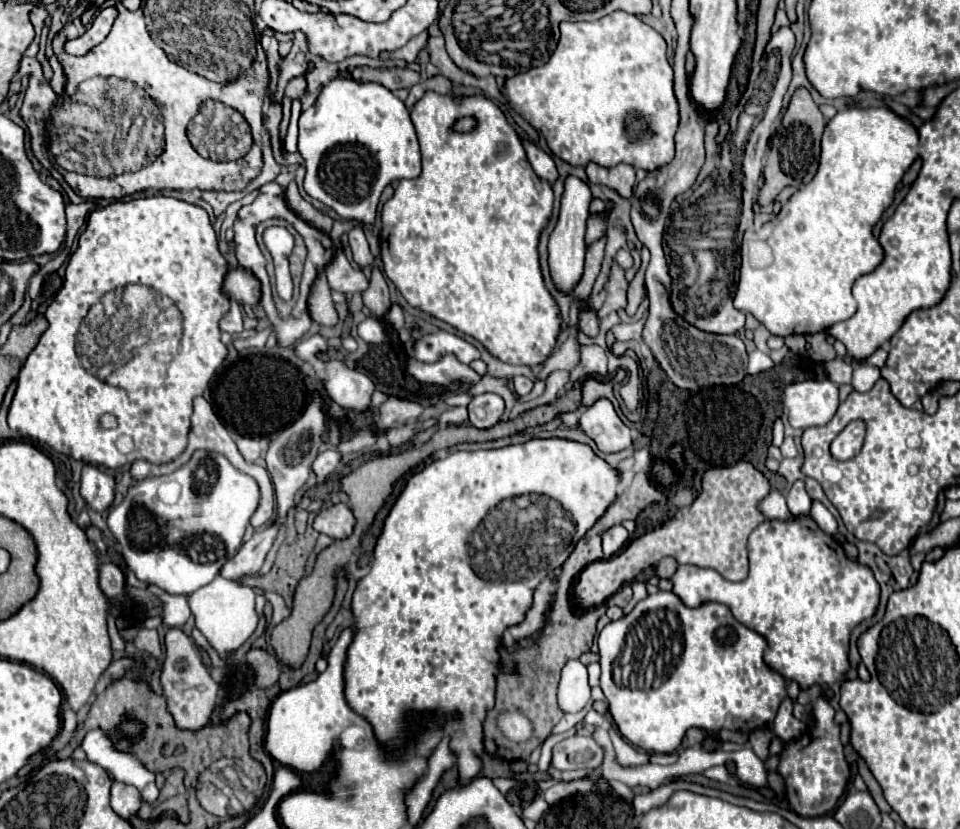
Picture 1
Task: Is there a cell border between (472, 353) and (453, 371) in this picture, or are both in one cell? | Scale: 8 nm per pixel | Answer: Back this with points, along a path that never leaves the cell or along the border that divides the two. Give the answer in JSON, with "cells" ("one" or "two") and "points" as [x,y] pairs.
{"cells":"two","points":[[409,357],[418,362],[433,364],[434,362],[439,362],[444,356],[452,355],[460,362],[470,365]]}

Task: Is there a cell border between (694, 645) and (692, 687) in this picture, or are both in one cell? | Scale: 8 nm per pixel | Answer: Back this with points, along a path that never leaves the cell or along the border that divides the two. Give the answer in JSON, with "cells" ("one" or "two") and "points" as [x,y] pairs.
{"cells":"one","points":[[692,666]]}

